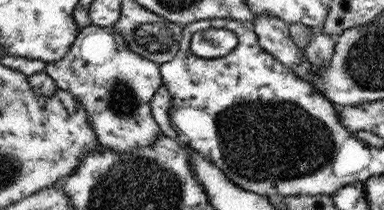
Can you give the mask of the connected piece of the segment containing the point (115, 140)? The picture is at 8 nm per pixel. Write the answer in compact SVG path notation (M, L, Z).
M90 25L68 56L48 63L46 70L60 89L73 92L83 102L103 146L116 152L132 152L152 146L164 134L152 106L156 93L164 87L161 64L133 50L115 27Z

